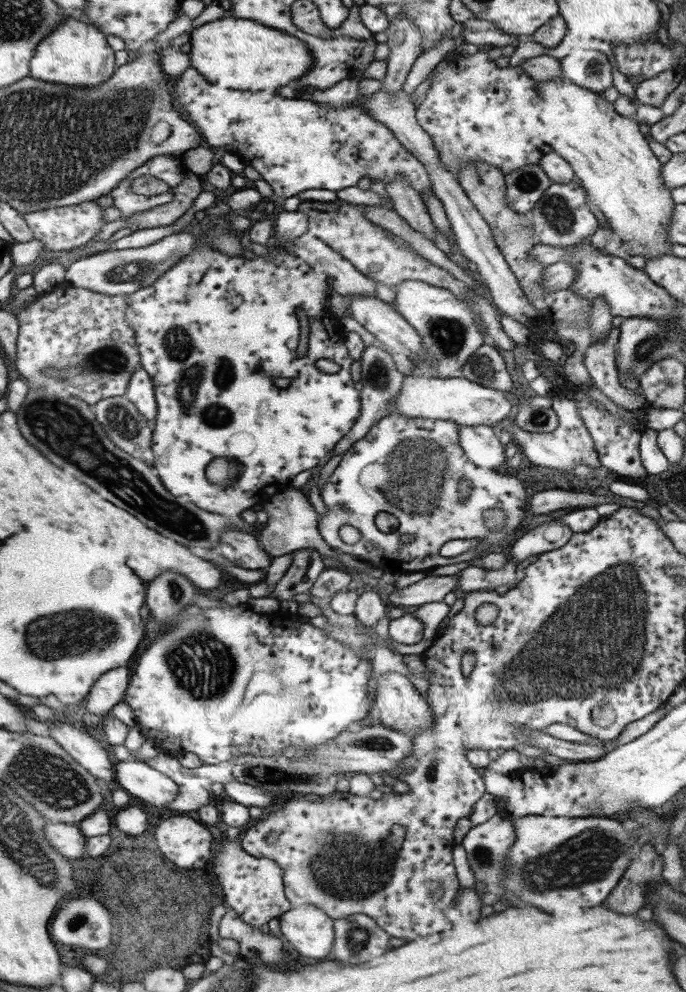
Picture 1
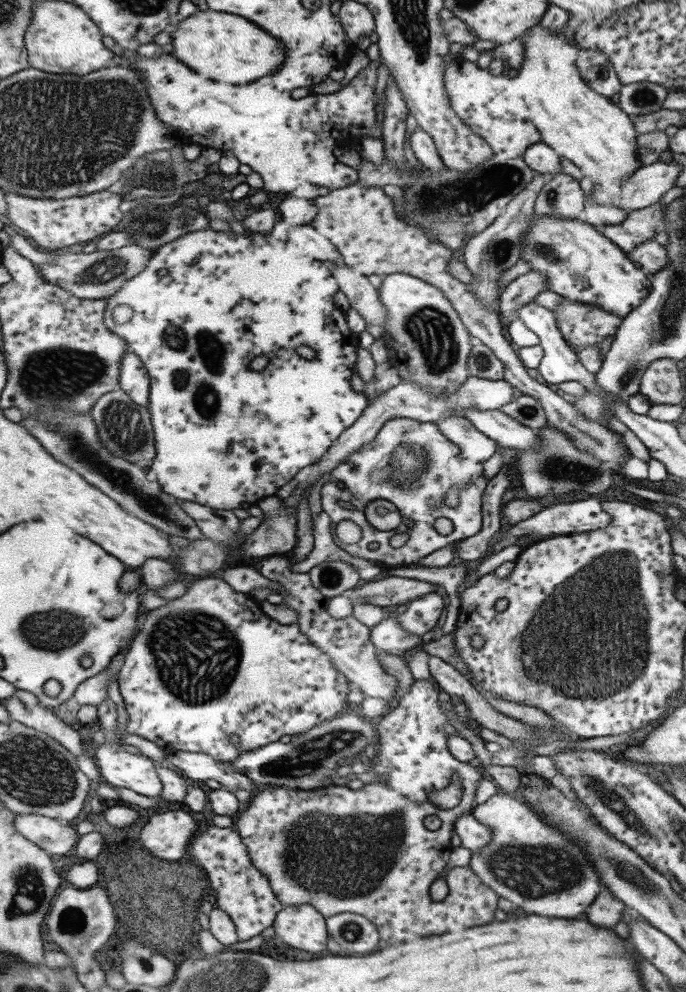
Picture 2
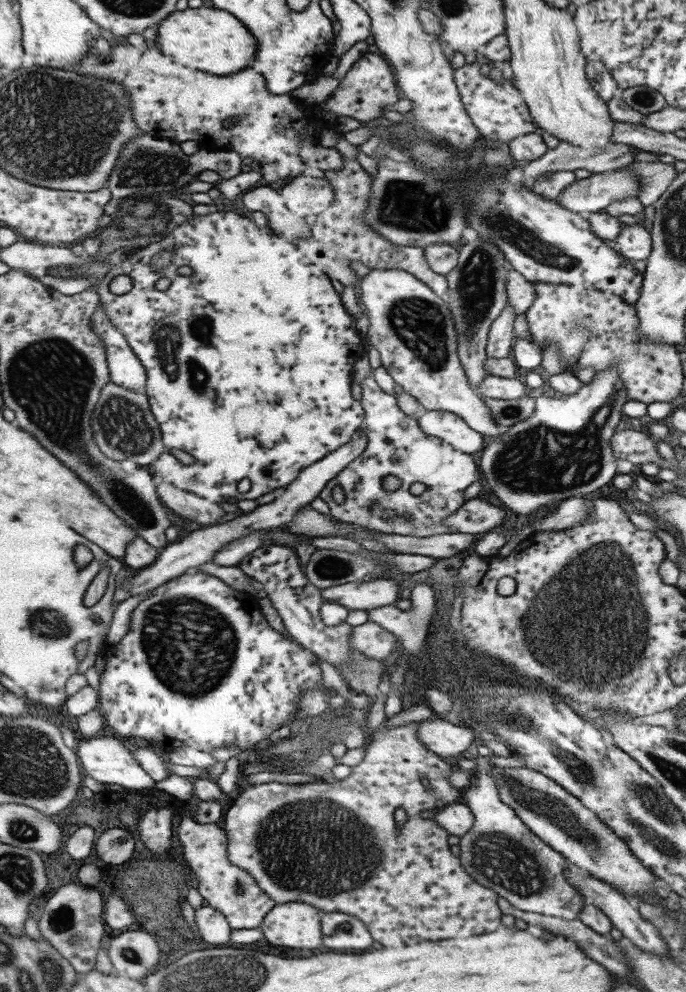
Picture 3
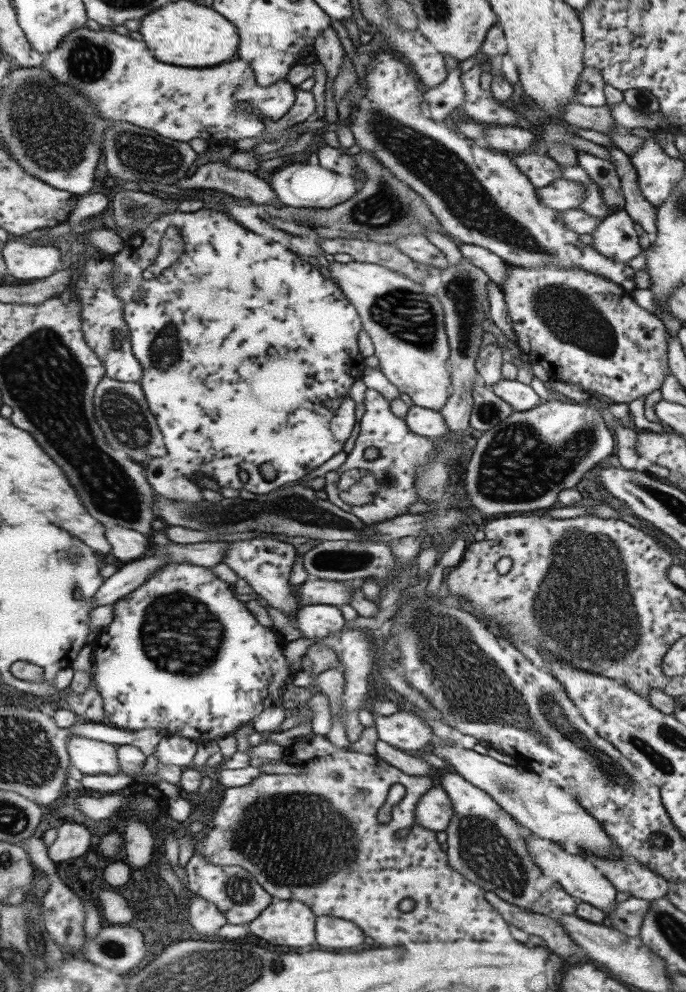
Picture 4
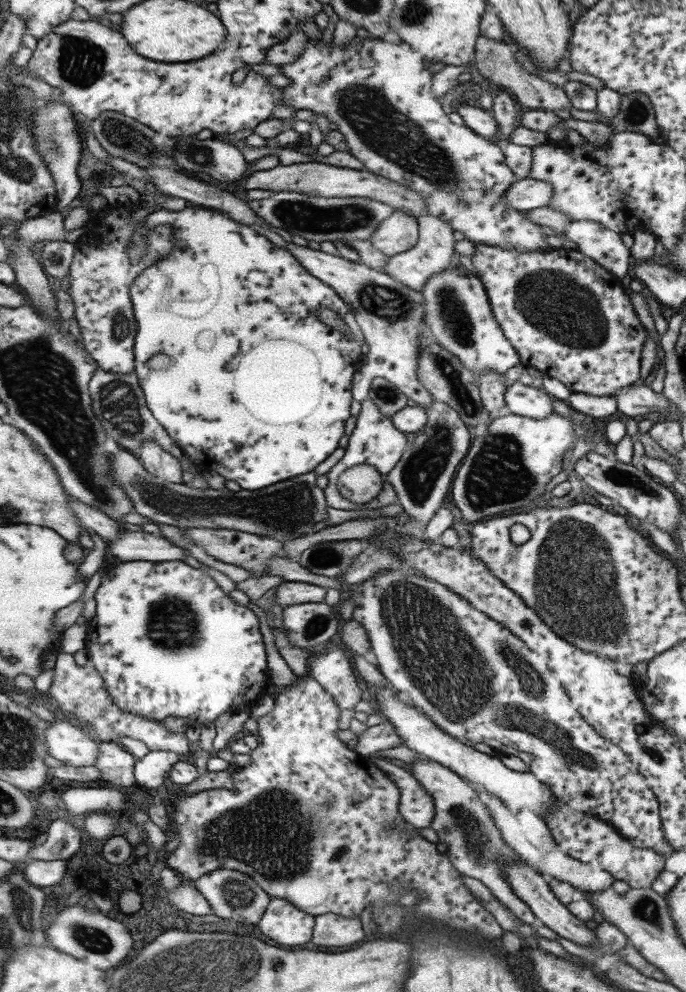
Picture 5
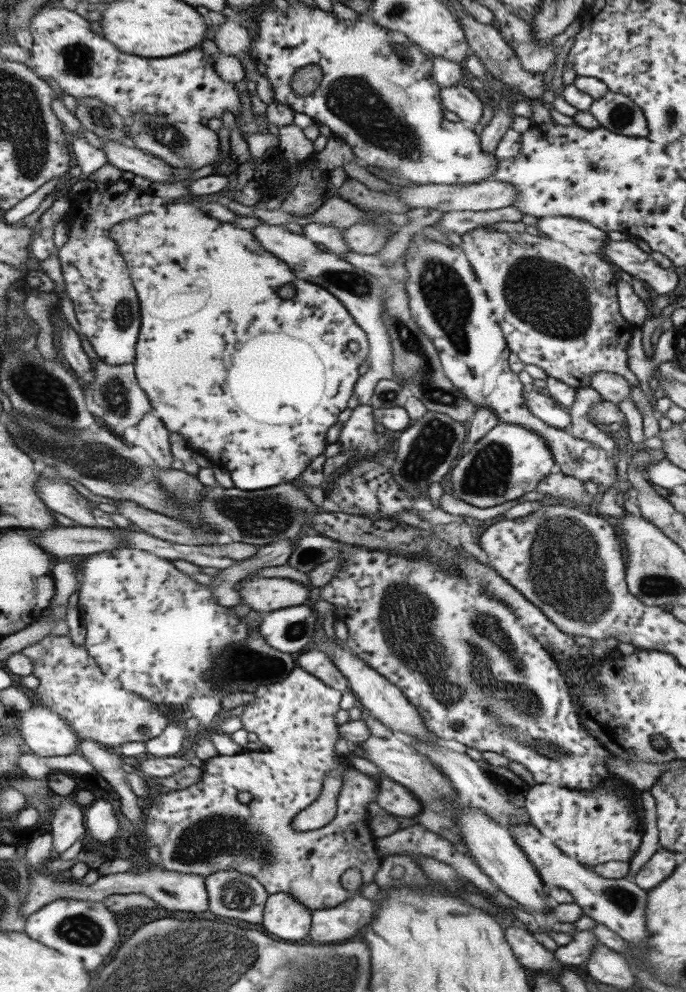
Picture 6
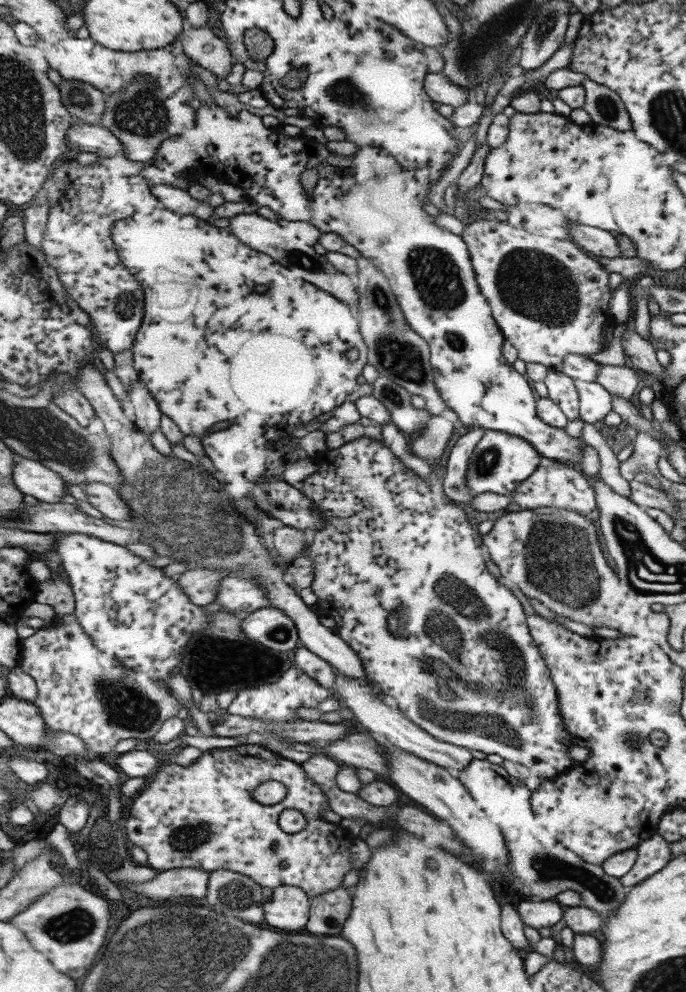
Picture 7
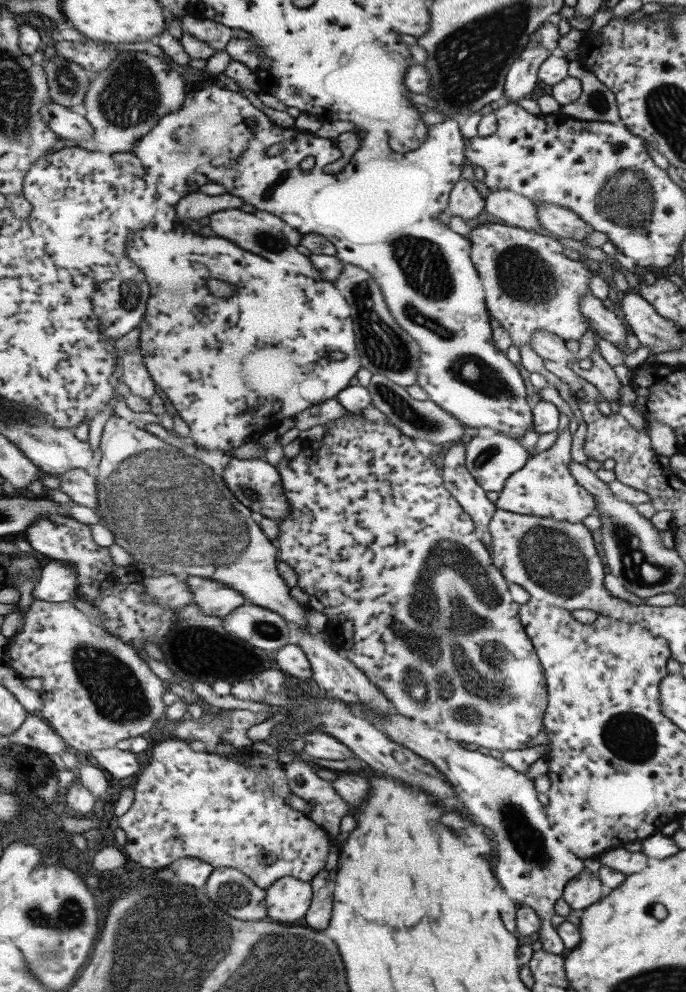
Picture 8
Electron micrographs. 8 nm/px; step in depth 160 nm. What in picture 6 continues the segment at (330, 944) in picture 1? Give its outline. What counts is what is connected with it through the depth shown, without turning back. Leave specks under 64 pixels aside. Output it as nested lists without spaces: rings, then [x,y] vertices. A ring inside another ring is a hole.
[[[272,894],[266,902],[263,927],[271,935],[283,940],[310,938],[312,910],[292,894]]]

